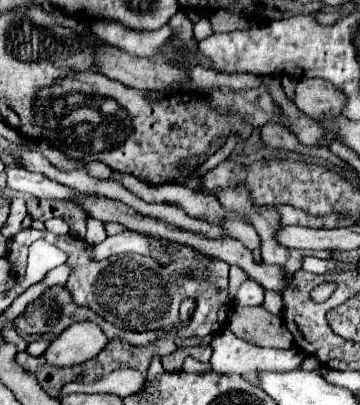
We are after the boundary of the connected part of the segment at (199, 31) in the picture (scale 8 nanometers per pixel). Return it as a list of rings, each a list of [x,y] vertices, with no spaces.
[[[201,18],[194,24],[194,35],[197,41],[201,41],[213,34],[211,23],[208,18]]]

